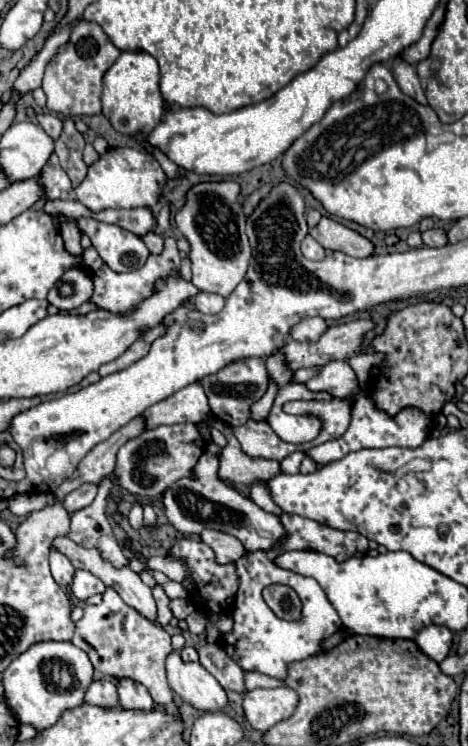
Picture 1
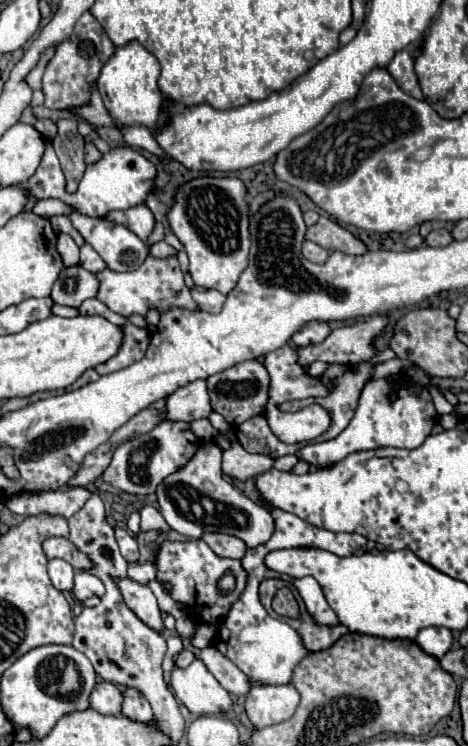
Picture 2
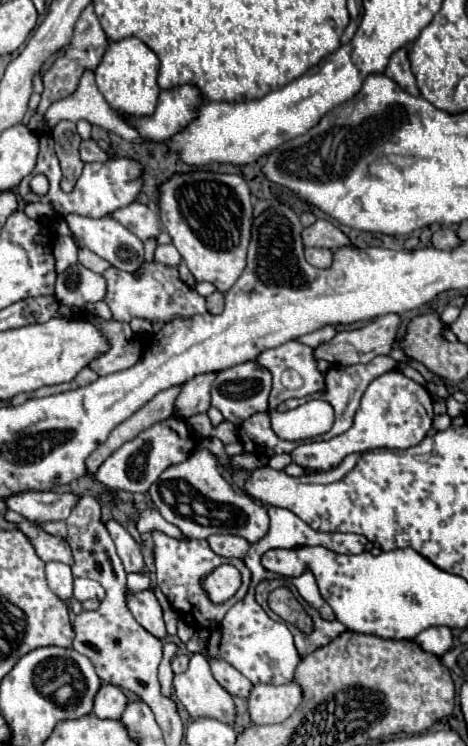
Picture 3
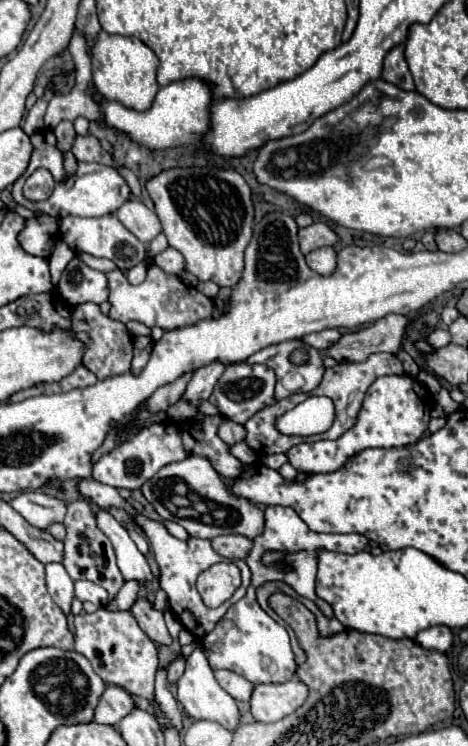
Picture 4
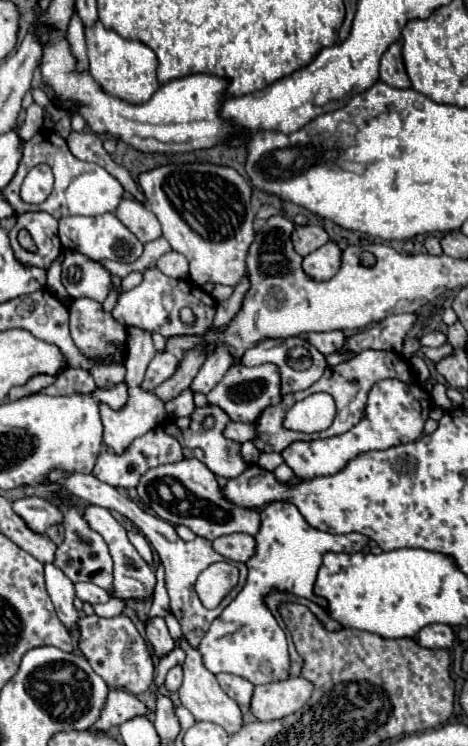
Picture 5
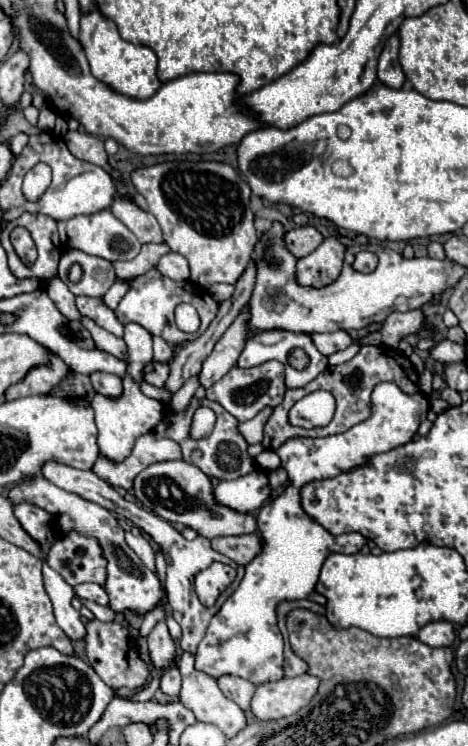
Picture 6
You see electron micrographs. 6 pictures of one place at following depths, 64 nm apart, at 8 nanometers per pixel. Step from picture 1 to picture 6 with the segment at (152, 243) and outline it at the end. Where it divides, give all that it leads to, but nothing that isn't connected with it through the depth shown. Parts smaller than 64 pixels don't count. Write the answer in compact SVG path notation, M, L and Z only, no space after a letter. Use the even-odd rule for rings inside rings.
M170 252L170 254L164 254L156 266L164 276L172 278L172 280L188 280L190 276L190 270L188 270L188 262L184 256L176 254L176 252Z

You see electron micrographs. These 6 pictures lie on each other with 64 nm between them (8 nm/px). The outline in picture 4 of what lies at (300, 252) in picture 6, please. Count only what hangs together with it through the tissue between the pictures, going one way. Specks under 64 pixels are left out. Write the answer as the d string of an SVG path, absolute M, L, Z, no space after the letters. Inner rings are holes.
M314 222L306 228L300 228L298 236L300 236L300 250L304 254L308 254L316 248L322 248L322 246L334 246L340 240L338 234L324 222Z

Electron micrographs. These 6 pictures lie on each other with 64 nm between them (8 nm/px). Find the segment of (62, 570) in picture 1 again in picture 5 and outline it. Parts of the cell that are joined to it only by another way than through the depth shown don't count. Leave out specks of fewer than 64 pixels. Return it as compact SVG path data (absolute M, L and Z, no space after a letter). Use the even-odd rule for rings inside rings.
M46 564L44 568L46 576L46 590L56 606L56 612L64 626L70 630L76 626L76 620L80 618L80 612L74 610L72 600L74 600L74 584L72 580L54 564Z

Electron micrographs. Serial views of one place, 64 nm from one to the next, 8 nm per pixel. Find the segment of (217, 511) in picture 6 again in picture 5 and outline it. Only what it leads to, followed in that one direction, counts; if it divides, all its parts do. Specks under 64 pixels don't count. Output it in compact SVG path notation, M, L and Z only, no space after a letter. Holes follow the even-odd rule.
M184 458L174 464L152 468L152 472L146 472L140 478L140 484L136 490L140 500L146 506L150 506L162 520L170 524L184 524L196 536L202 536L208 540L234 534L234 532L256 536L256 532L260 530L260 512L256 508L244 508L230 502L224 496L216 480L216 474L204 462L196 458L190 458L190 460Z

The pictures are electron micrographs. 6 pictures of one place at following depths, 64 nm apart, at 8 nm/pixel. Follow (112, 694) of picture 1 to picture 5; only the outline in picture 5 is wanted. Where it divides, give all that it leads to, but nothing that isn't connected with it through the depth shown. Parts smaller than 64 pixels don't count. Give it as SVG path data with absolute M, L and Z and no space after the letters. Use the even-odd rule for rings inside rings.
M110 688L102 714L96 720L94 728L110 730L114 726L120 726L124 720L130 720L132 716L142 716L142 714L146 716L148 708L136 696L132 696L130 692L124 692L124 690Z

